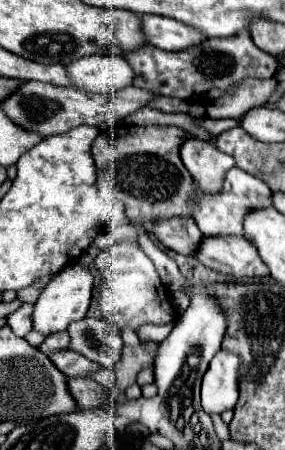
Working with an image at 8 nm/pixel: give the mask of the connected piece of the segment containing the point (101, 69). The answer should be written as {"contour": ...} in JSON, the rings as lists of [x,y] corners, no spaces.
{"contour":[[[84,56],[68,66],[68,74],[76,88],[106,96],[132,86],[134,80],[134,72],[124,56]]]}

